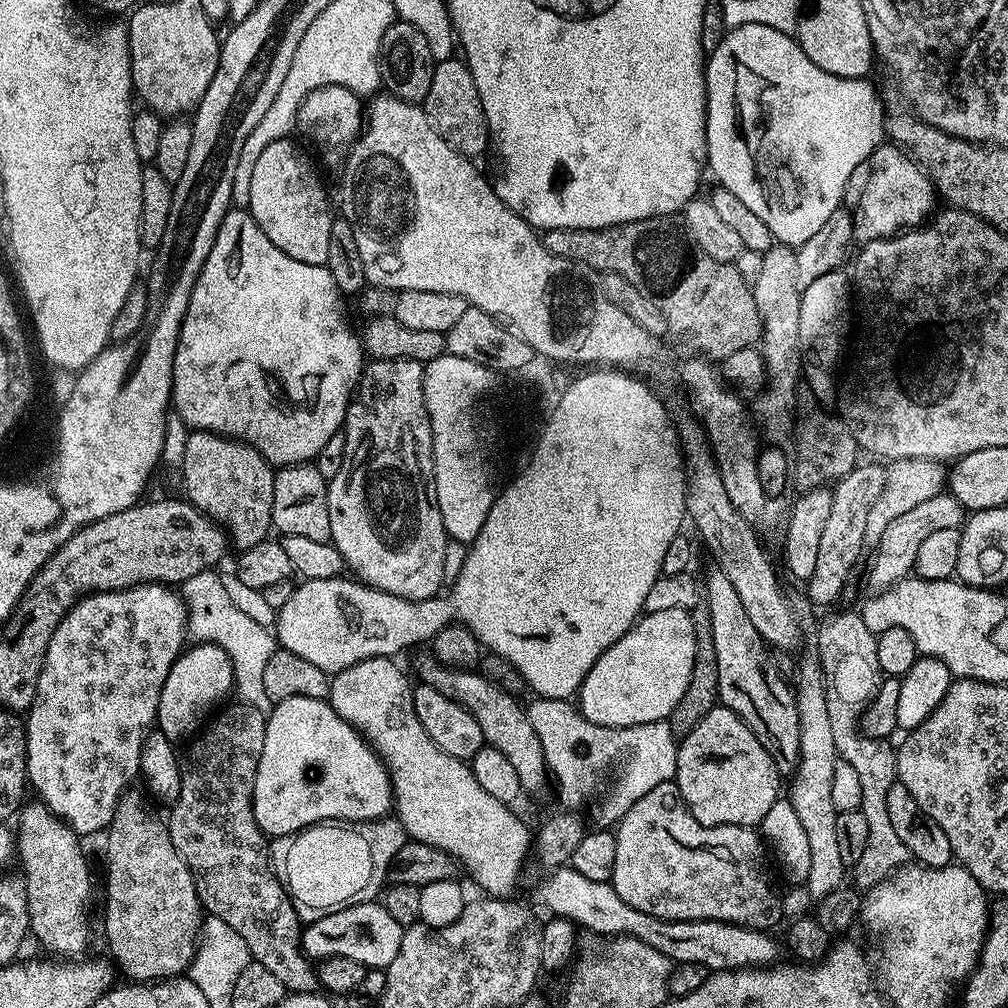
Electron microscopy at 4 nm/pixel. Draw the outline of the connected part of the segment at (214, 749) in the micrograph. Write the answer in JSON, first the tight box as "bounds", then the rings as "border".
{"bounds":[167,702,318,993],"border":[[[236,702],[233,708],[226,709],[214,720],[191,741],[192,749],[188,758],[183,759],[180,781],[184,783],[184,789],[171,807],[172,818],[167,821],[172,845],[175,851],[184,852],[189,863],[197,867],[200,884],[197,894],[203,911],[232,926],[245,939],[251,959],[266,966],[266,970],[279,978],[289,993],[315,993],[318,988],[316,970],[309,957],[302,953],[302,923],[296,917],[297,905],[281,877],[276,872],[271,876],[268,876],[270,872],[264,872],[266,856],[260,856],[260,852],[248,852],[248,844],[260,844],[260,840],[256,840],[256,831],[260,829],[258,822],[252,824],[254,810],[248,812],[248,792],[254,794],[256,789],[256,771],[266,734],[266,714],[252,704]]]}

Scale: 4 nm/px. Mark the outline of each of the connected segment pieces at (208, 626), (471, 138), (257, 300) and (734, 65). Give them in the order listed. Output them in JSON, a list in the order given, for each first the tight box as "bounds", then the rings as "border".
[{"bounds":[182,571,278,650],"border":[[[219,571],[194,574],[182,585],[182,599],[186,609],[186,628],[193,641],[216,644],[222,650],[226,650],[223,644],[278,644],[269,629],[258,626],[258,622],[252,621],[247,614],[242,614],[242,610],[238,610],[238,606],[234,606],[230,594],[226,594],[226,586],[222,586]]]},{"bounds":[422,58,490,158],"border":[[[451,58],[433,67],[430,90],[426,90],[422,107],[430,126],[434,126],[437,134],[461,156],[477,158],[484,151],[489,151],[490,137],[482,98],[478,98],[478,86],[474,86],[474,78],[463,59]]]},{"bounds":[171,206,366,466],"border":[[[240,206],[233,207],[224,215],[214,246],[194,282],[194,290],[190,294],[190,300],[182,318],[172,367],[171,403],[174,405],[174,412],[176,408],[177,414],[189,424],[189,429],[219,432],[222,436],[231,436],[235,440],[244,441],[250,447],[260,451],[273,466],[315,461],[318,450],[322,450],[327,440],[334,438],[334,434],[343,429],[348,406],[354,399],[354,393],[360,383],[360,374],[366,367],[366,353],[362,347],[361,337],[357,333],[356,336],[352,333],[352,328],[348,325],[343,310],[340,309],[340,299],[342,299],[342,293],[336,287],[334,278],[328,273],[327,267],[298,262],[290,258],[290,254],[278,250],[278,246],[274,246],[274,242],[266,238],[266,234],[260,229],[251,212]]]},{"bounds":[704,24,885,246],"border":[[[751,24],[741,28],[733,28],[725,31],[722,42],[718,42],[718,50],[710,53],[706,60],[704,69],[704,89],[708,92],[708,106],[704,113],[704,139],[706,141],[706,164],[712,167],[712,172],[717,176],[719,187],[730,190],[738,202],[743,202],[750,211],[758,214],[762,222],[770,230],[773,241],[784,246],[799,246],[805,244],[822,226],[826,226],[826,221],[830,219],[830,214],[834,214],[842,207],[844,201],[844,191],[848,188],[848,179],[856,176],[856,167],[867,160],[873,151],[881,147],[883,132],[885,135],[884,110],[880,106],[880,98],[872,89],[871,79],[861,78],[858,80],[842,80],[832,74],[826,74],[802,51],[799,44],[788,32],[779,32],[770,26],[761,24]]]}]

